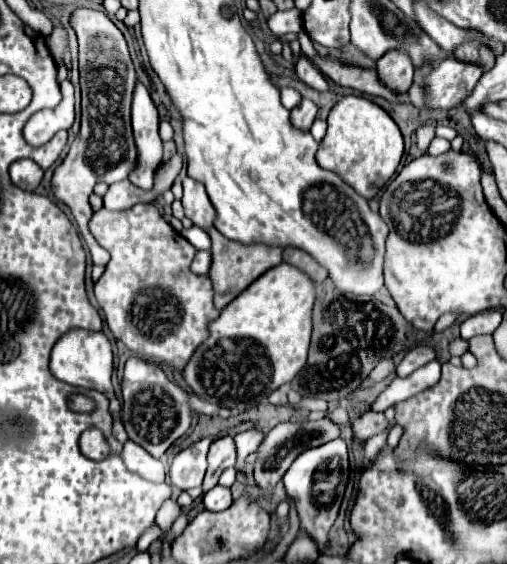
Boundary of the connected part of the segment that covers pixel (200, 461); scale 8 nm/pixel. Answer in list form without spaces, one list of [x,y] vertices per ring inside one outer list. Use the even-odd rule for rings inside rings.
[[[212,438],[198,440],[174,456],[170,466],[170,480],[174,486],[178,486],[180,490],[202,486],[202,478],[206,472],[206,452],[210,442]]]

